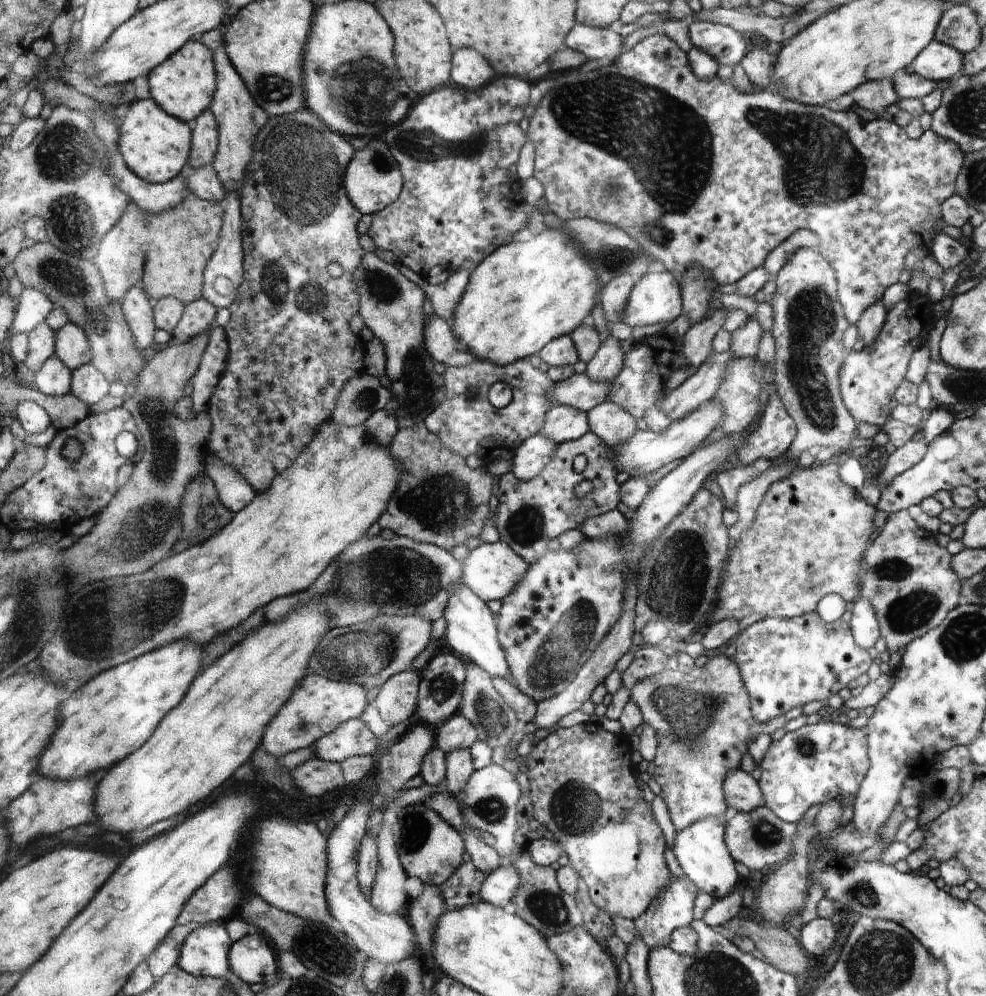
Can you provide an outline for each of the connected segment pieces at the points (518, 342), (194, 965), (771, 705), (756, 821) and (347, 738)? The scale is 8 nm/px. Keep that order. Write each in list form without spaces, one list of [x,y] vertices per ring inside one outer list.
[[[562,230],[542,232],[538,236],[528,234],[521,240],[510,241],[510,244],[497,248],[488,259],[470,267],[470,282],[454,310],[456,314],[452,318],[452,330],[460,344],[470,350],[470,354],[498,366],[516,363],[518,358],[528,359],[538,350],[544,350],[551,340],[569,335],[581,326],[582,320],[598,302],[600,284],[597,269]]]
[[[225,922],[203,925],[194,931],[185,942],[182,950],[182,958],[178,966],[185,968],[190,974],[226,979],[232,972],[230,954],[233,950],[234,940],[226,928]]]
[[[816,611],[793,618],[762,617],[738,636],[736,648],[752,711],[762,723],[788,712],[792,706],[827,700],[872,664],[868,651],[857,644],[849,623],[822,622]]]
[[[764,804],[750,812],[733,811],[727,824],[725,840],[729,851],[733,853],[734,860],[738,860],[740,864],[744,864],[755,874],[766,866],[780,864],[782,860],[792,855],[794,834],[797,831],[796,824],[783,821]]]
[[[350,719],[336,731],[324,735],[312,744],[314,757],[331,763],[341,763],[350,757],[371,757],[378,748],[378,740],[365,721]]]

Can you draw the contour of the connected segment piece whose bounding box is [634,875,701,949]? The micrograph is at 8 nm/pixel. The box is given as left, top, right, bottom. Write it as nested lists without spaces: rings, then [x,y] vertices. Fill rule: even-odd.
[[[683,875],[682,878],[674,876],[673,882],[653,900],[645,914],[634,920],[637,936],[642,938],[642,942],[649,949],[668,945],[672,939],[672,934],[678,928],[688,927],[694,921],[694,902],[699,893],[701,890],[698,889],[698,886],[693,881],[688,880],[686,876]]]

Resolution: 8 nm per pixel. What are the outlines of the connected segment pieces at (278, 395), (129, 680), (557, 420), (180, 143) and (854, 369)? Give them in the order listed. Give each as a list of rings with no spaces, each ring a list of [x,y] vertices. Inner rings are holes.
[[[314,114],[314,130],[292,130],[292,132],[290,132],[290,118],[288,116],[282,116],[282,118],[269,117],[269,122],[265,124],[260,134],[257,135],[254,149],[253,162],[250,163],[247,169],[247,176],[245,177],[245,188],[242,192],[239,192],[242,217],[244,282],[240,284],[238,296],[236,296],[236,300],[234,300],[234,304],[230,308],[232,313],[231,321],[225,326],[232,352],[230,352],[228,370],[222,376],[220,386],[218,386],[216,394],[214,394],[214,398],[210,400],[208,412],[214,418],[214,432],[212,432],[212,442],[210,442],[212,450],[218,456],[222,456],[226,462],[234,464],[238,468],[238,472],[248,480],[248,484],[256,492],[264,492],[264,490],[268,490],[272,478],[276,474],[286,471],[288,466],[298,458],[298,454],[312,442],[312,438],[316,434],[316,428],[320,424],[328,422],[332,417],[332,410],[336,408],[336,402],[338,402],[338,396],[340,396],[344,384],[352,376],[358,376],[358,372],[362,370],[362,342],[364,341],[348,328],[348,320],[352,316],[359,314],[361,310],[361,304],[358,304],[358,296],[360,296],[361,290],[358,288],[352,272],[363,263],[362,254],[364,254],[364,250],[362,250],[362,246],[358,242],[356,226],[364,218],[364,214],[353,205],[353,202],[349,199],[348,190],[345,188],[346,171],[348,170],[349,163],[353,160],[353,156],[356,154],[356,150],[352,148],[352,144],[346,138],[342,138],[336,132],[332,132],[328,126],[324,126],[324,122],[316,114]],[[292,152],[294,152],[294,196],[292,196]],[[332,262],[340,264],[343,272],[340,278],[332,278],[332,286],[330,286],[330,274],[326,272],[326,268]],[[246,320],[250,322],[250,328],[244,328]],[[296,342],[302,346],[302,350],[304,348],[308,348],[308,350],[300,352],[296,348]]]
[[[194,640],[168,644],[80,688],[64,704],[64,718],[52,746],[42,756],[42,772],[52,778],[78,778],[122,762],[140,750],[158,730],[160,722],[188,696],[204,662],[204,646]],[[68,772],[68,774],[66,774]]]
[[[550,404],[545,416],[544,430],[541,432],[549,437],[557,446],[565,442],[572,442],[582,438],[590,431],[588,413],[571,406]]]
[[[154,98],[138,99],[128,106],[121,127],[120,149],[138,176],[153,183],[166,183],[188,169],[193,154],[193,129],[188,122],[166,112]]]
[[[906,299],[901,300],[888,311],[884,326],[872,344],[862,350],[849,350],[846,364],[841,368],[841,396],[858,424],[870,423],[882,427],[891,418],[890,400],[906,378],[916,348],[920,348],[920,332],[922,330],[914,330]]]

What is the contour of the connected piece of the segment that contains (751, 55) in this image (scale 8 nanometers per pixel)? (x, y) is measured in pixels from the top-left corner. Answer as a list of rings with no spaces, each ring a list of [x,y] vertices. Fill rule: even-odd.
[[[755,46],[746,53],[740,64],[755,87],[770,89],[772,68],[776,59],[777,55],[769,54],[766,50]]]

